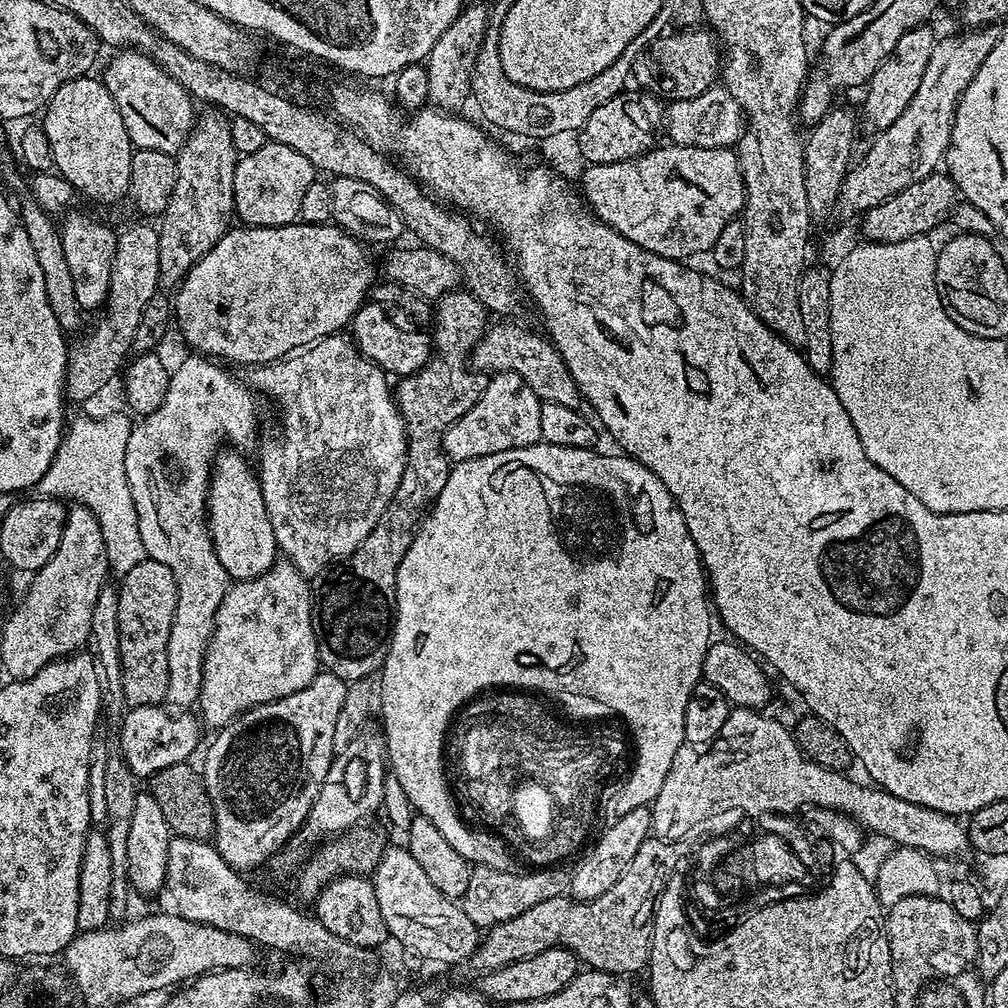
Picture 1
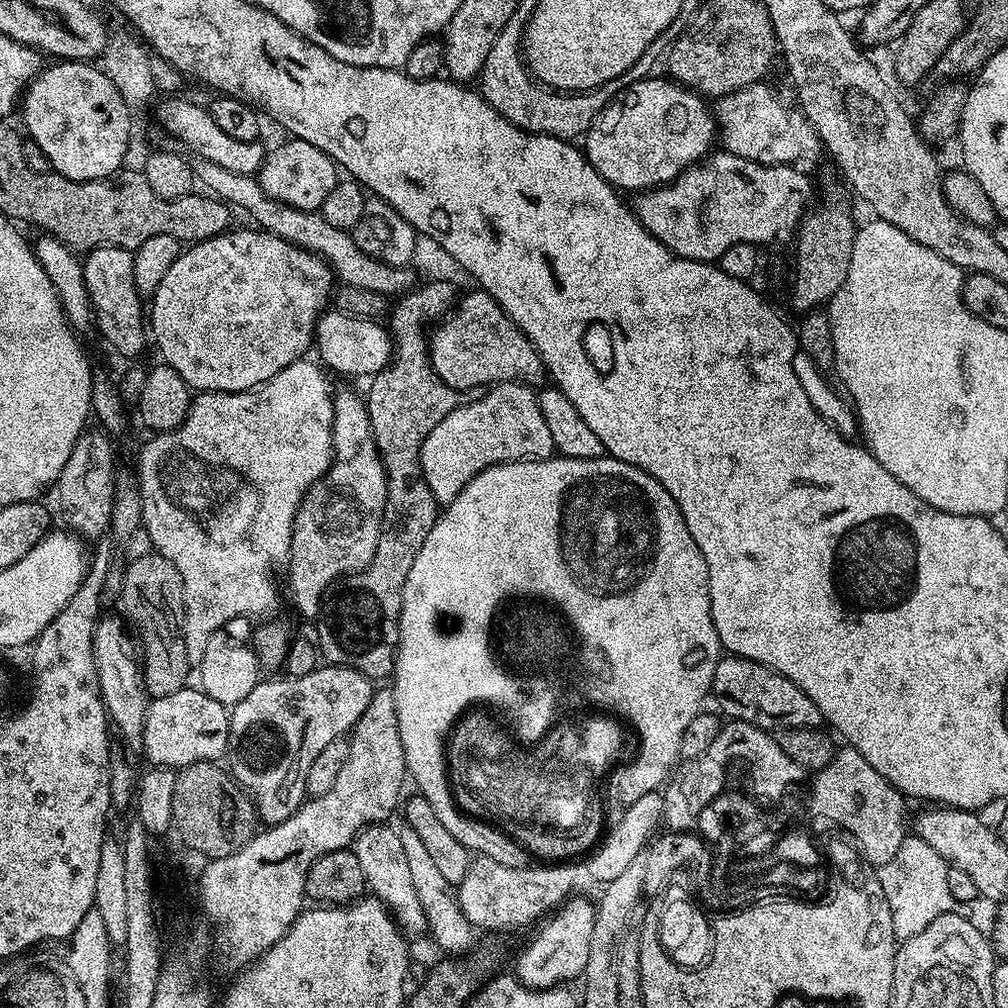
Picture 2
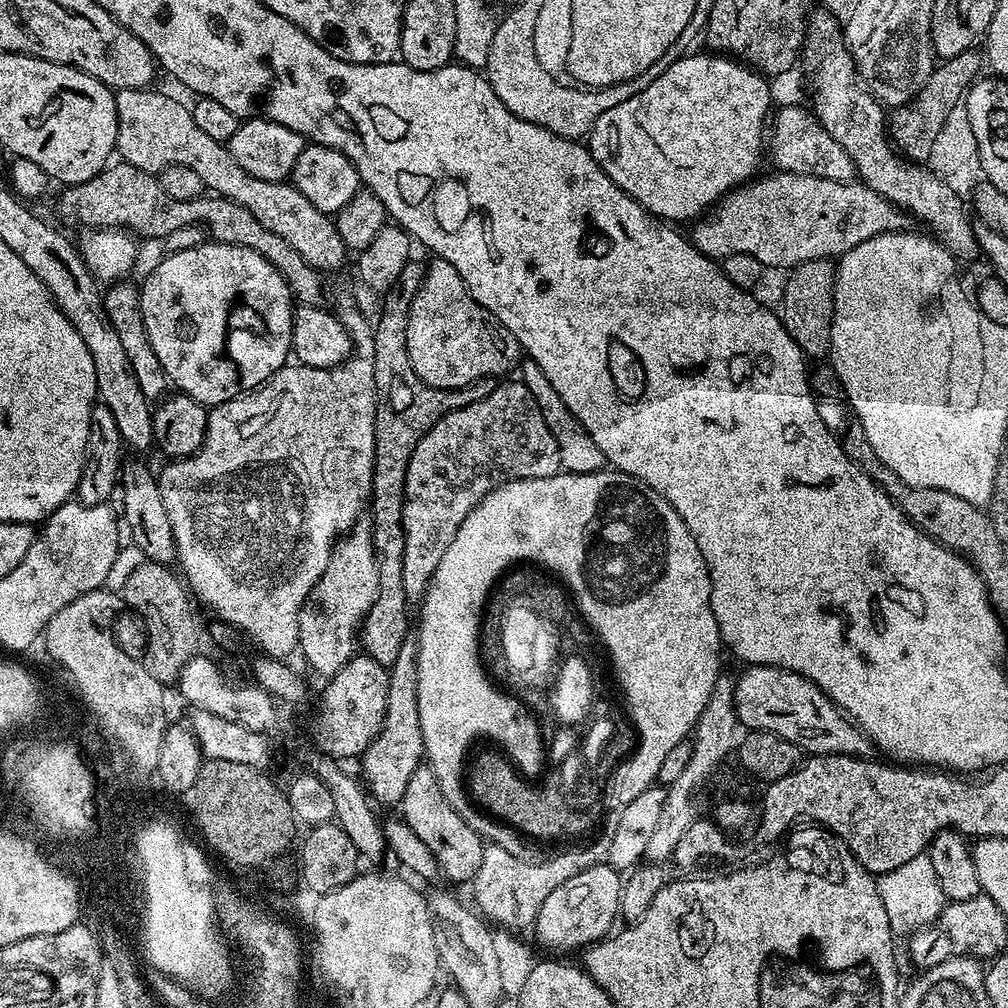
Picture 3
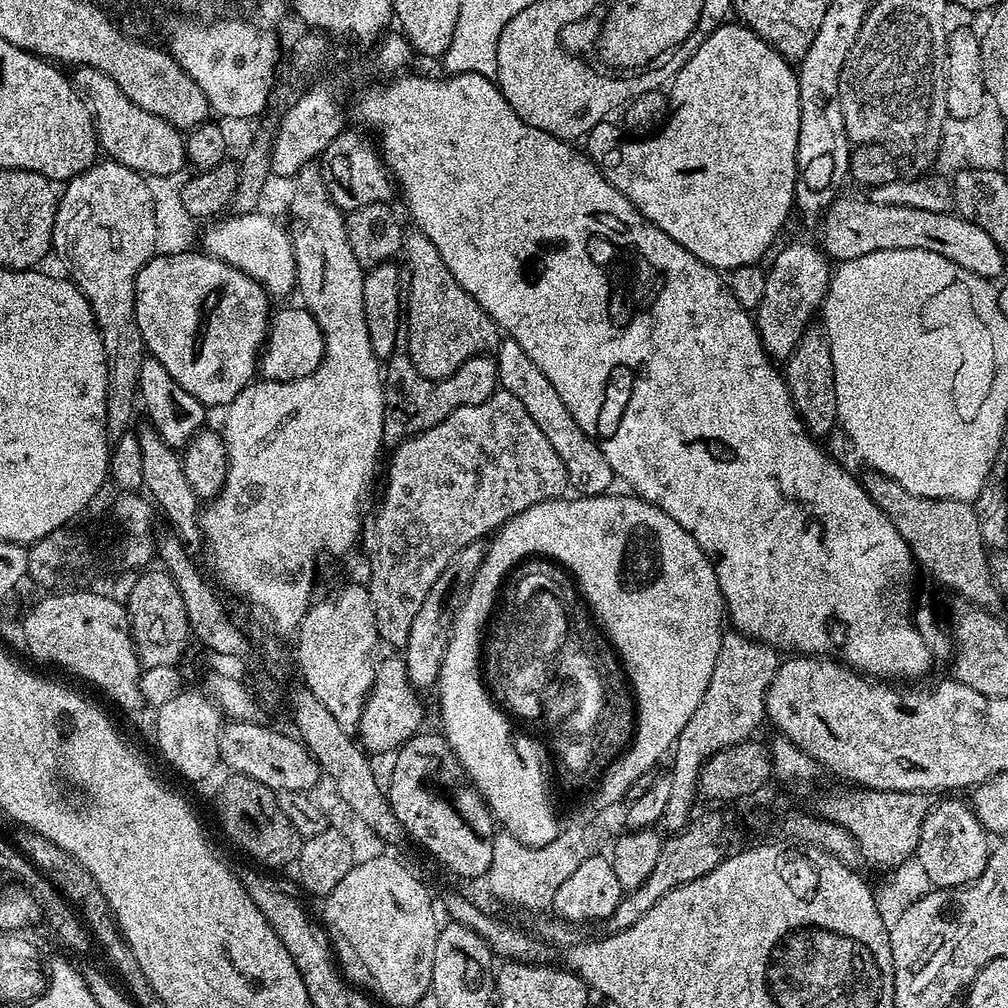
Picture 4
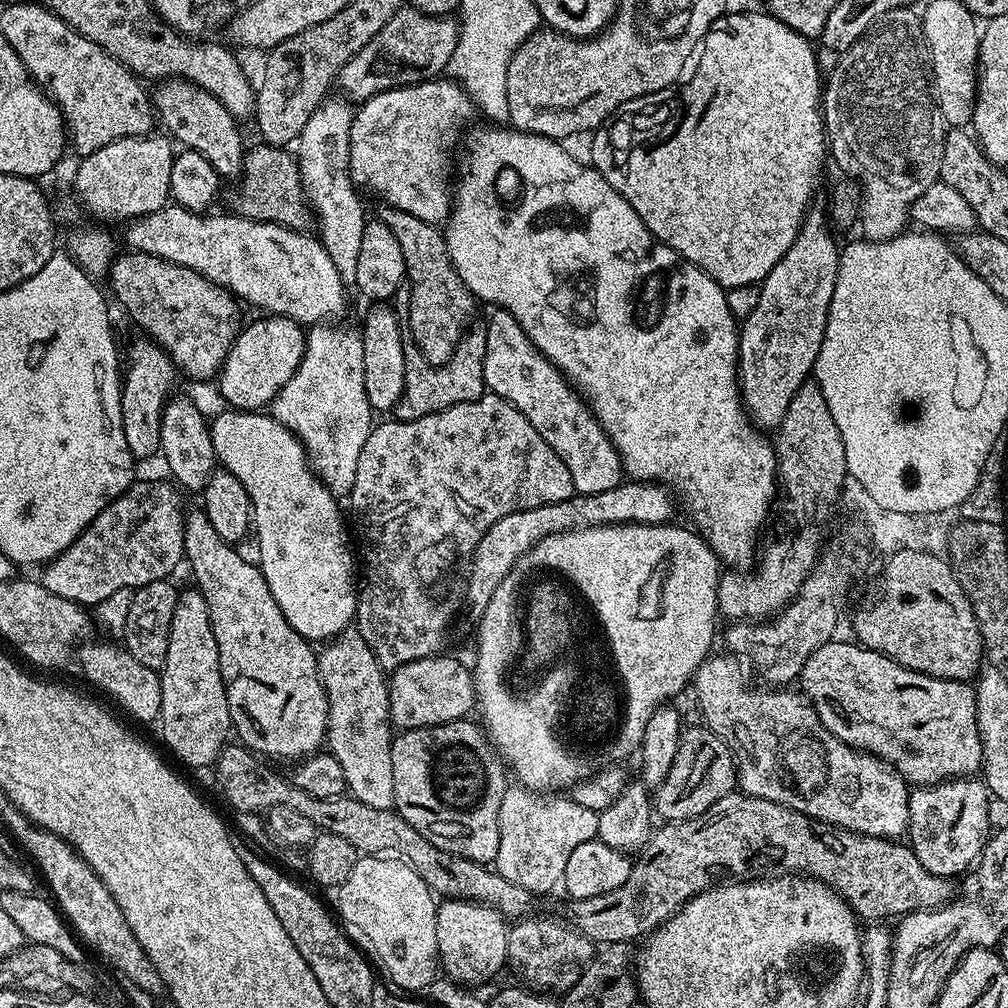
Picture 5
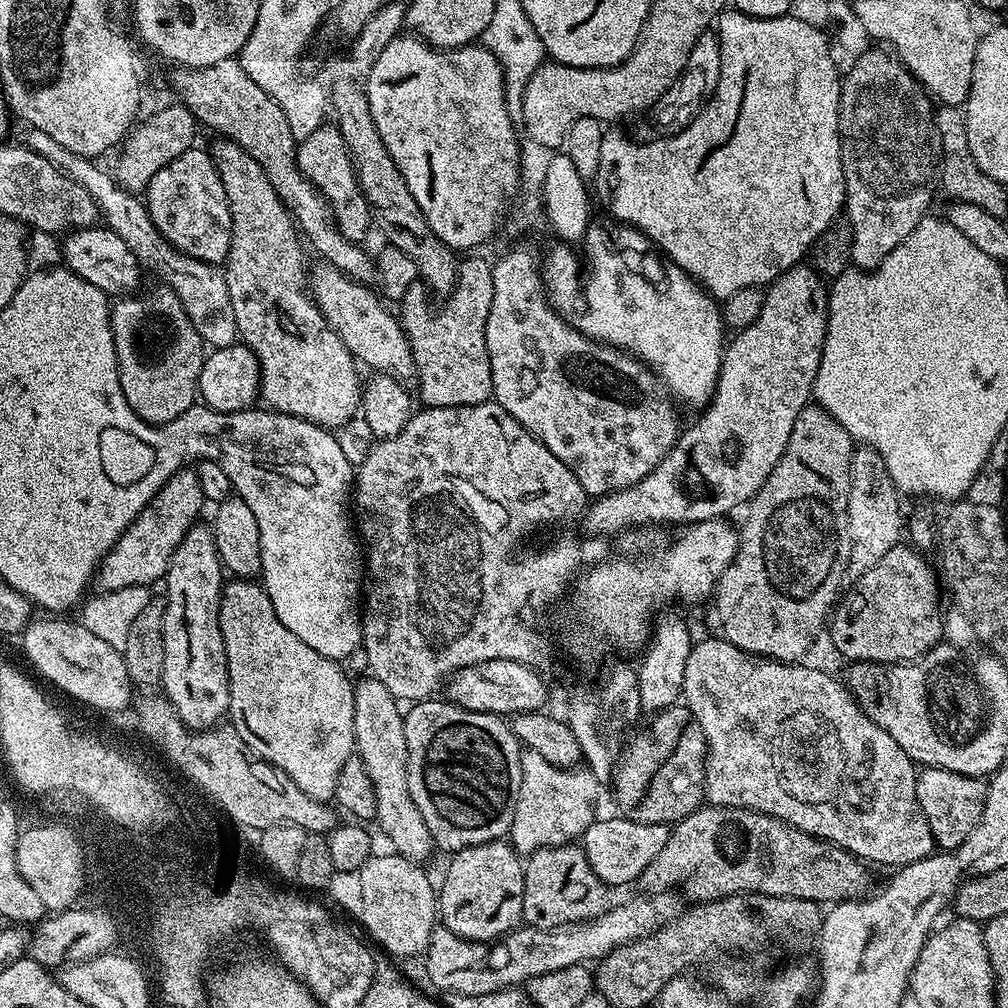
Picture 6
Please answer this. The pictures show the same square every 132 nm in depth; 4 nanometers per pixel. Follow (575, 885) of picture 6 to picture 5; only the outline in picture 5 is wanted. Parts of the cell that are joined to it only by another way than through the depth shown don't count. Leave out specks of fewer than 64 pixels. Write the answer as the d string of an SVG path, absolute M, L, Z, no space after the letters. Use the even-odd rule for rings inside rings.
M529 914L513 923L508 930L508 964L524 975L523 983L536 990L563 994L578 982L582 970L592 961L592 940L567 919ZM549 988L549 989L548 989Z

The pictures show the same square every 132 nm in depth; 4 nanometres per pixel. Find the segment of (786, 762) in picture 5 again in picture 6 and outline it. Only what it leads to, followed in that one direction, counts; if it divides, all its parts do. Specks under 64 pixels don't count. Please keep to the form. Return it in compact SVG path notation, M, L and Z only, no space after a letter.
M723 638L717 640L697 639L690 650L690 658L686 658L686 674L684 675L683 703L694 714L696 724L702 726L704 741L708 747L708 757L704 759L704 794L709 805L718 808L749 808L752 812L761 812L767 816L775 816L783 824L802 830L806 834L815 836L830 844L843 848L845 852L860 857L869 865L889 864L889 869L903 868L905 864L913 864L922 858L933 855L934 841L930 822L926 822L926 814L922 814L922 806L918 802L916 793L917 765L882 730L882 726L874 723L867 716L860 705L856 703L855 696L848 691L843 683L840 684L828 672L820 668L807 668L804 662L781 662L779 660L766 660L751 656L749 652L738 650Z

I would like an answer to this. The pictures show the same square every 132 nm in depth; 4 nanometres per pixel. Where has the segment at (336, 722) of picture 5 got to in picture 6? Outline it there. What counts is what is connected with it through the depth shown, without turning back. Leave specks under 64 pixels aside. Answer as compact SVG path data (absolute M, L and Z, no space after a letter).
M374 678L367 679L355 685L354 738L355 755L359 756L366 766L366 774L370 774L370 782L374 786L375 823L380 824L385 838L392 843L391 851L395 855L404 856L413 862L424 862L424 859L434 852L434 845L422 814L418 814L418 806L414 806L414 798L410 798L404 712L390 694L390 690L382 686L382 682Z

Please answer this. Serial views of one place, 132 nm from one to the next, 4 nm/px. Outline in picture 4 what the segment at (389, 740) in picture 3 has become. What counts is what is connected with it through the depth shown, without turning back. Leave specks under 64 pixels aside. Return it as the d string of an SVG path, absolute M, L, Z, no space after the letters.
M477 542L458 550L454 558L450 558L450 566L438 574L434 586L430 586L430 594L422 598L422 607L414 617L410 626L410 638L406 638L406 646L402 649L406 674L410 678L413 688L425 690L437 687L442 658L446 658L446 646L448 636L452 633L452 621L456 619L456 611L462 606L464 595L468 593L468 585L471 584L474 574L484 557L485 545Z

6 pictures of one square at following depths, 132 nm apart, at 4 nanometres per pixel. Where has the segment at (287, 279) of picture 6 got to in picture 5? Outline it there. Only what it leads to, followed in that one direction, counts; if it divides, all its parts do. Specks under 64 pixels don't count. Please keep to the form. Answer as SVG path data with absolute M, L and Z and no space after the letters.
M170 79L157 83L155 88L154 108L159 123L160 120L164 123L163 131L187 151L202 154L202 158L214 166L220 177L239 177L240 170L244 167L246 144L240 141L237 117L232 116L230 110L222 106L222 102L218 102L210 93L196 88L189 80Z

